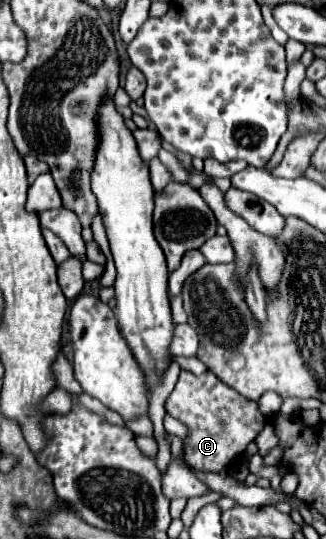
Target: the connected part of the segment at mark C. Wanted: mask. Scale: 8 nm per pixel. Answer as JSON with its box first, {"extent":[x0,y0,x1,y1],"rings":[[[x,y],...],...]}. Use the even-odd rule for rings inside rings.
{"extent":[167,371,267,473],"rings":[[[181,371],[173,393],[167,399],[167,413],[179,419],[187,427],[185,437],[185,461],[195,469],[219,473],[229,463],[239,463],[245,447],[267,425],[267,417],[259,411],[257,401],[249,401],[235,389],[221,383],[211,371],[193,375]]]}

